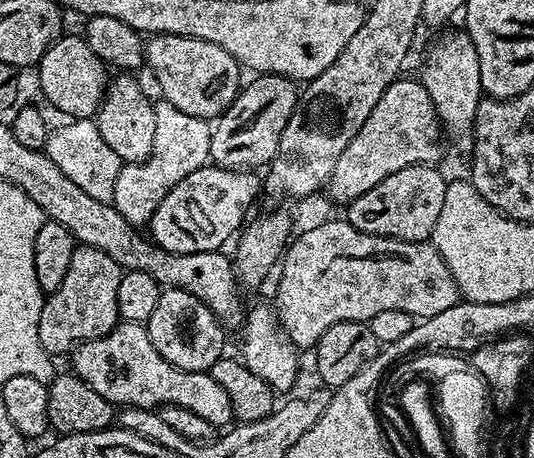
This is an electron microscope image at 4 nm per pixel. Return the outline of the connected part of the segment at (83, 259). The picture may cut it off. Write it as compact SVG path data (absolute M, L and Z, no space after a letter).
M76 246L74 257L70 257L70 266L66 269L66 277L62 277L62 285L50 292L42 305L38 321L38 341L42 349L53 357L67 356L78 343L106 337L106 333L121 322L118 313L118 281L121 274L122 269L114 257L102 253L102 249Z

